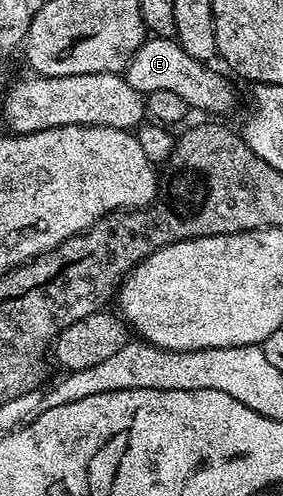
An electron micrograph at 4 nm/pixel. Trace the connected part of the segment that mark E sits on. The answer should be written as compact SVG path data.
M152 36L145 39L138 52L131 58L124 77L132 88L144 96L152 91L168 91L177 93L187 102L189 109L228 112L236 102L234 88L212 68L190 56L175 38Z

